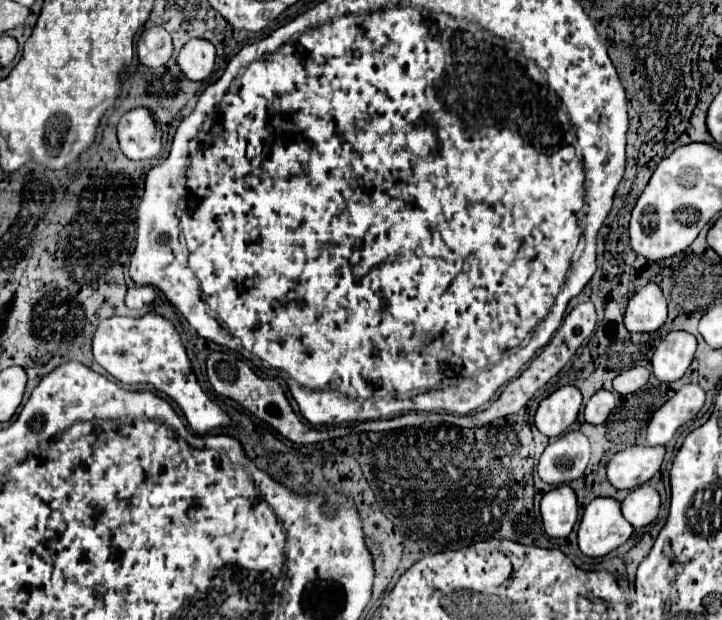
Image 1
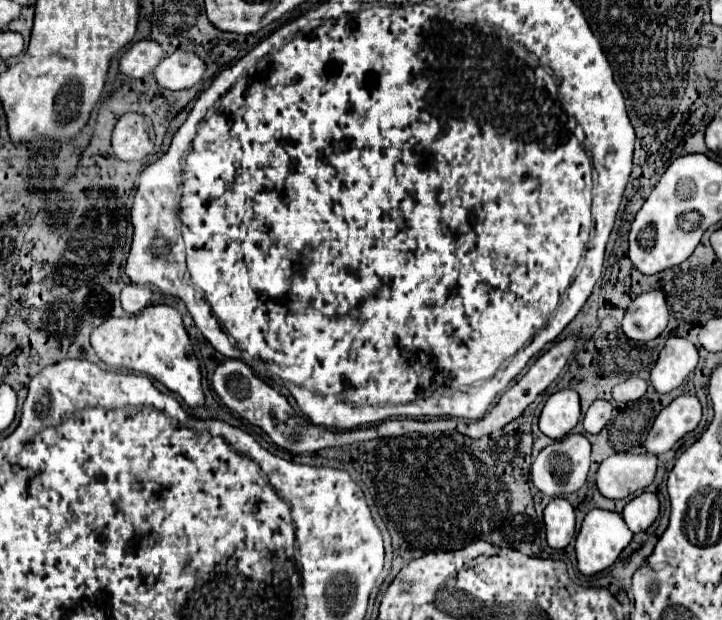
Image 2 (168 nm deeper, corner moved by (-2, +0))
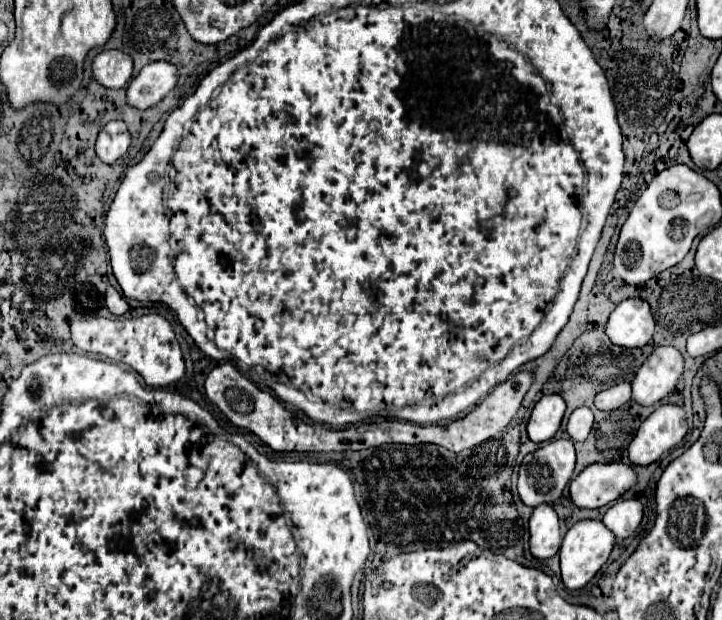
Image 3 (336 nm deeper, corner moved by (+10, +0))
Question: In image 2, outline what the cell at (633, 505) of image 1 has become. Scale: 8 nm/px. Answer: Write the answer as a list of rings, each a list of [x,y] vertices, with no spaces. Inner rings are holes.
[[[644,491],[626,503],[622,517],[632,533],[640,533],[640,531],[646,531],[654,523],[654,519],[658,517],[658,511],[660,511],[660,501],[656,493]]]

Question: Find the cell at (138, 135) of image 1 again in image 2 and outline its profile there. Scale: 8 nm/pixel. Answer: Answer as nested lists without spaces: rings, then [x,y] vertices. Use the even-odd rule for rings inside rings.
[[[124,113],[112,133],[112,147],[122,161],[140,161],[154,149],[148,119],[140,113]]]

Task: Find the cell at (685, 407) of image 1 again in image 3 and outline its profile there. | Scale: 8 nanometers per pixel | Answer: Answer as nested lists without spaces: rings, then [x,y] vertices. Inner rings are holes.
[[[660,405],[638,429],[628,445],[628,457],[632,465],[650,465],[662,457],[668,449],[676,447],[688,431],[686,413],[678,405]]]

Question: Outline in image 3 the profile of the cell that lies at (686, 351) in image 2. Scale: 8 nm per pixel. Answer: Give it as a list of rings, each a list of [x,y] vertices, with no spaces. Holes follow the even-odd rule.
[[[656,347],[642,363],[632,381],[632,399],[640,405],[654,405],[676,391],[682,377],[684,359],[674,347]]]

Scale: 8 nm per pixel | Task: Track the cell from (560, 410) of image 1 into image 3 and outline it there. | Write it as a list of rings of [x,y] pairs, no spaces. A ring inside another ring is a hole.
[[[544,395],[532,409],[530,421],[526,425],[530,441],[534,443],[550,441],[562,423],[564,411],[566,411],[566,403],[560,395]]]

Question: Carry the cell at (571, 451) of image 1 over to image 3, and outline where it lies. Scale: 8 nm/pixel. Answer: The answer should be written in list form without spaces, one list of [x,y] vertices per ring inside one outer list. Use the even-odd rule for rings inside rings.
[[[570,439],[548,441],[540,445],[534,453],[528,453],[520,465],[520,475],[518,475],[518,495],[522,503],[528,507],[538,507],[542,503],[554,503],[572,479],[574,461],[576,461],[574,443]]]

